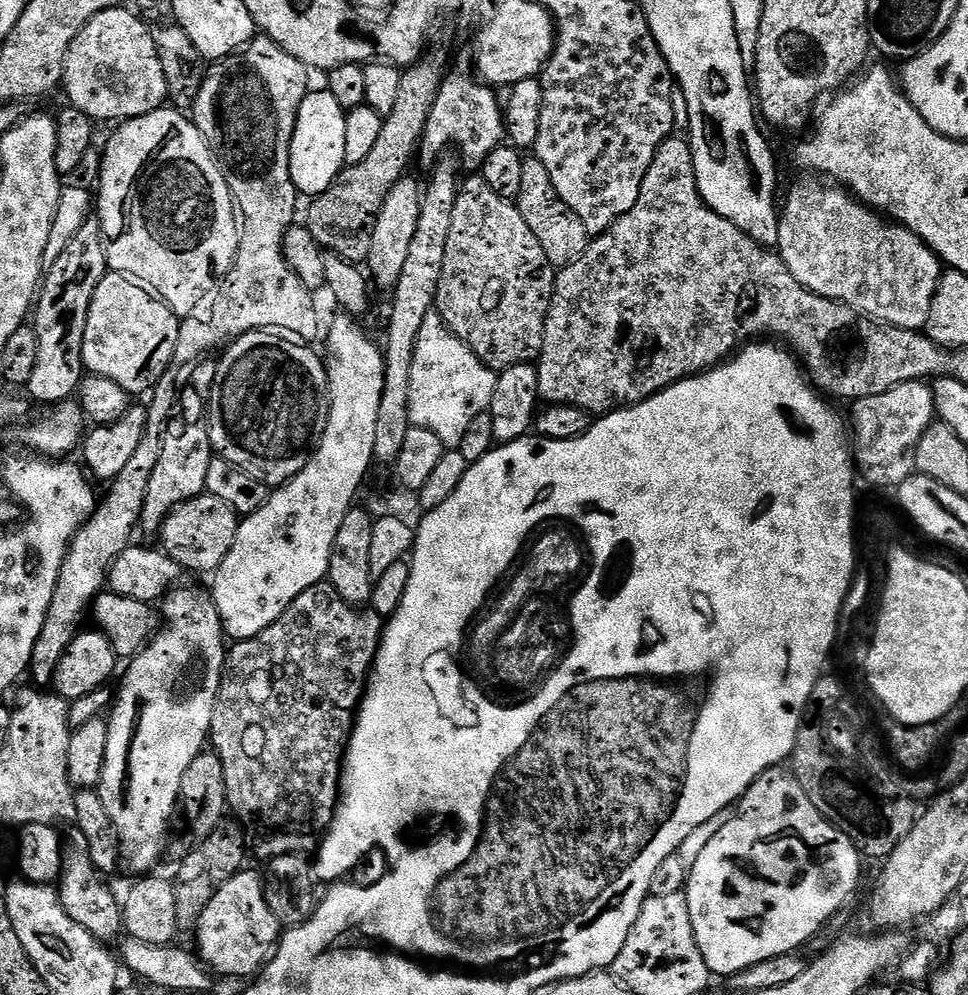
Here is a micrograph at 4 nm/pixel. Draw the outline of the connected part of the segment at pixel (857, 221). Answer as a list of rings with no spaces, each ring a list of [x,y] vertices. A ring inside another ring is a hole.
[[[816,178],[804,179],[808,180],[794,185],[788,192],[788,201],[785,204],[783,201],[780,229],[776,235],[778,254],[784,259],[790,274],[794,274],[806,290],[850,306],[863,316],[899,328],[923,329],[930,318],[930,302],[934,300],[942,275],[942,261],[936,251],[909,228],[903,228],[868,205],[861,204],[843,187]]]

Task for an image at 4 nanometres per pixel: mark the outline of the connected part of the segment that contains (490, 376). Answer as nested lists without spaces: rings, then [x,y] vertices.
[[[433,310],[426,314],[422,328],[418,330],[418,340],[414,346],[414,360],[410,362],[410,422],[414,428],[430,430],[438,438],[442,438],[445,449],[459,449],[466,429],[474,423],[478,414],[488,411],[490,402],[494,398],[494,386],[497,373],[480,361],[478,354],[462,342],[444,324],[439,312]]]

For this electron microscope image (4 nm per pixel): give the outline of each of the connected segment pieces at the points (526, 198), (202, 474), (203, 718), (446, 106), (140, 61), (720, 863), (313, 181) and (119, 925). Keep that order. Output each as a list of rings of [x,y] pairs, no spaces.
[[[535,158],[525,159],[522,166],[522,190],[514,201],[522,218],[526,218],[526,226],[534,230],[534,238],[538,238],[546,258],[550,258],[553,268],[559,270],[570,266],[588,249],[590,237],[586,226],[582,226],[582,218],[558,198],[558,190],[554,190],[554,182],[550,182],[550,174],[546,174],[546,166]]]
[[[203,403],[179,405],[178,411],[164,425],[164,437],[160,443],[158,462],[154,465],[154,475],[146,490],[146,502],[142,506],[139,531],[152,538],[159,537],[160,527],[166,518],[182,502],[205,495],[206,473],[213,458],[212,443],[208,433],[206,408]]]
[[[177,586],[164,597],[162,601],[162,627],[157,631],[156,635],[148,641],[147,646],[143,648],[139,654],[133,656],[127,665],[128,673],[124,676],[124,681],[120,684],[120,692],[115,693],[114,703],[110,709],[110,715],[107,717],[108,737],[106,738],[106,762],[102,766],[102,778],[98,785],[98,791],[102,798],[102,803],[106,805],[106,812],[113,820],[114,828],[118,832],[120,839],[120,858],[123,867],[128,867],[132,872],[140,872],[136,874],[148,874],[153,871],[152,868],[164,856],[164,847],[168,844],[168,827],[172,824],[172,815],[177,814],[178,805],[180,803],[180,787],[182,786],[182,778],[186,774],[186,770],[190,766],[190,762],[194,762],[194,758],[198,758],[198,754],[205,751],[206,745],[210,740],[212,730],[212,719],[214,718],[214,706],[218,702],[218,694],[220,693],[220,683],[224,677],[224,658],[226,655],[226,637],[224,627],[220,624],[220,615],[216,609],[216,603],[212,600],[211,595],[207,591],[199,592],[196,588],[184,588],[185,586]]]
[[[451,71],[440,84],[440,93],[430,110],[430,118],[426,122],[424,137],[420,139],[418,149],[418,160],[427,166],[435,165],[447,153],[444,151],[453,144],[464,155],[463,167],[476,170],[495,148],[505,143],[506,112],[501,97],[499,100],[489,85],[477,79],[471,71],[468,72]]]
[[[111,8],[90,18],[66,54],[62,92],[68,95],[71,107],[82,110],[93,122],[133,120],[165,107],[168,100],[166,74],[162,74],[153,29],[126,8]]]
[[[777,766],[763,772],[740,797],[738,807],[729,815],[726,826],[722,826],[722,830],[718,830],[718,834],[714,834],[714,838],[710,838],[706,850],[702,850],[702,854],[698,854],[696,861],[690,865],[686,885],[690,922],[694,926],[694,938],[698,942],[698,950],[702,950],[702,958],[706,962],[709,973],[713,977],[727,978],[758,962],[766,962],[766,958],[774,958],[783,952],[796,952],[803,949],[804,943],[822,925],[826,924],[832,915],[841,911],[847,905],[844,903],[855,894],[856,887],[860,884],[860,860],[862,861],[862,854],[854,846],[854,842],[850,842],[850,838],[846,838],[846,834],[842,834],[842,830],[833,826],[820,813],[818,806],[814,806],[814,802],[810,802],[810,798],[806,798],[806,790],[802,790],[802,786],[796,781],[796,777],[792,775],[791,771]]]
[[[327,90],[309,91],[298,110],[298,122],[290,146],[290,178],[301,197],[320,196],[346,166],[346,109]]]
[[[79,830],[73,831],[72,840],[70,836],[70,847],[64,858],[64,870],[60,873],[58,881],[60,901],[66,914],[70,914],[70,918],[74,918],[74,922],[78,922],[78,926],[82,926],[95,940],[101,942],[109,942],[108,940],[112,940],[116,935],[124,932],[121,901],[118,896],[116,900],[116,896],[107,882],[109,881],[105,874],[96,869],[94,862],[91,861],[86,838]]]

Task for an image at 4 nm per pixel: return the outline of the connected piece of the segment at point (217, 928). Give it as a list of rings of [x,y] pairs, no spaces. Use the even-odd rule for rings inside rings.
[[[241,870],[234,874],[234,878],[220,887],[218,894],[210,898],[210,906],[202,910],[194,929],[195,951],[217,977],[255,977],[280,943],[282,925],[274,916],[274,910],[270,910],[268,899],[264,896],[264,876],[248,871]]]

